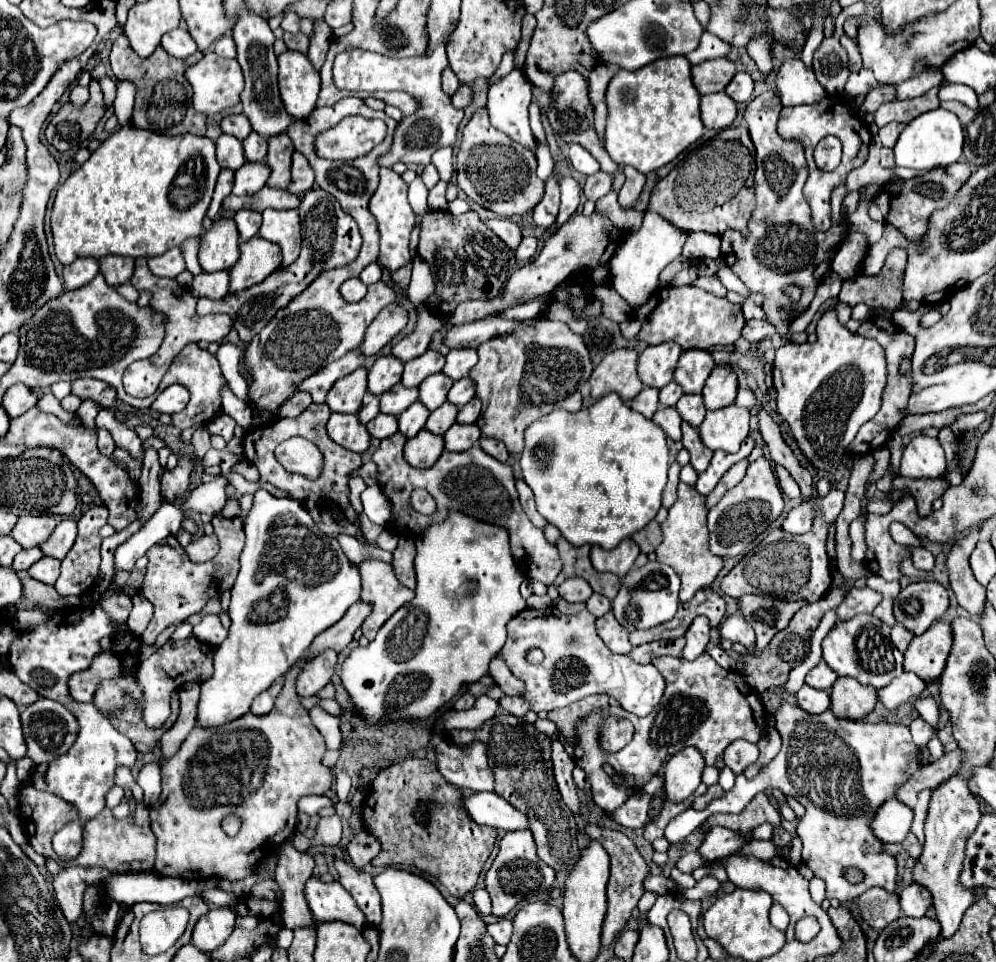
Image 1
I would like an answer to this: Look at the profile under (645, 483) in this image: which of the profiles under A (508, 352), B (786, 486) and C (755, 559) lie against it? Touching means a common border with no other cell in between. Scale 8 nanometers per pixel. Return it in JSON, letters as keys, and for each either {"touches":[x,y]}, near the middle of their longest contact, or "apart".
{"A":{"touches":[542,418]},"B":"apart","C":"apart"}

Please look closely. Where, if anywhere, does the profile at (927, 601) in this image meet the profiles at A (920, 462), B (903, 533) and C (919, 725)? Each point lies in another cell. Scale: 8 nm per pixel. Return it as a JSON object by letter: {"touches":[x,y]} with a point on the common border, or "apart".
{"A":"apart","B":"apart","C":"apart"}

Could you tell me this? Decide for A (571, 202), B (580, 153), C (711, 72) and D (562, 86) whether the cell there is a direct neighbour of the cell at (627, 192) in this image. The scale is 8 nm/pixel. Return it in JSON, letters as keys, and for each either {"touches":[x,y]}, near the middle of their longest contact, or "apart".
{"A":"apart","B":"apart","C":"apart","D":{"touches":[624,181]}}

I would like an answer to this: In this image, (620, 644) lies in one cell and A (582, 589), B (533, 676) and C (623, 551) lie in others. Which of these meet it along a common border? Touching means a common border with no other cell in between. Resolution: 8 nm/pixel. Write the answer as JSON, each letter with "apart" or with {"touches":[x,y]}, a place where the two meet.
{"A":"apart","B":{"touches":[604,641]},"C":"apart"}

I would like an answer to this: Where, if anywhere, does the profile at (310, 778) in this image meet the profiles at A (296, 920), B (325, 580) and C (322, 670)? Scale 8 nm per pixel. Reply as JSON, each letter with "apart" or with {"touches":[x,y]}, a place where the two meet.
{"A":{"touches":[280,844]},"B":{"touches":[221,725]},"C":{"touches":[297,679]}}

